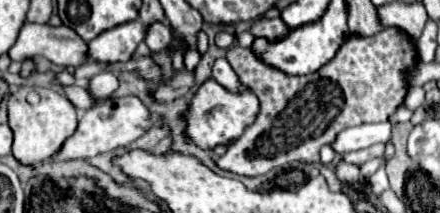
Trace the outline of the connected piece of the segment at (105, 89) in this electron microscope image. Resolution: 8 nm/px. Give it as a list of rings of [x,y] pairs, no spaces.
[[[99,72],[89,80],[89,92],[95,98],[109,98],[119,88],[119,80],[113,72]]]

